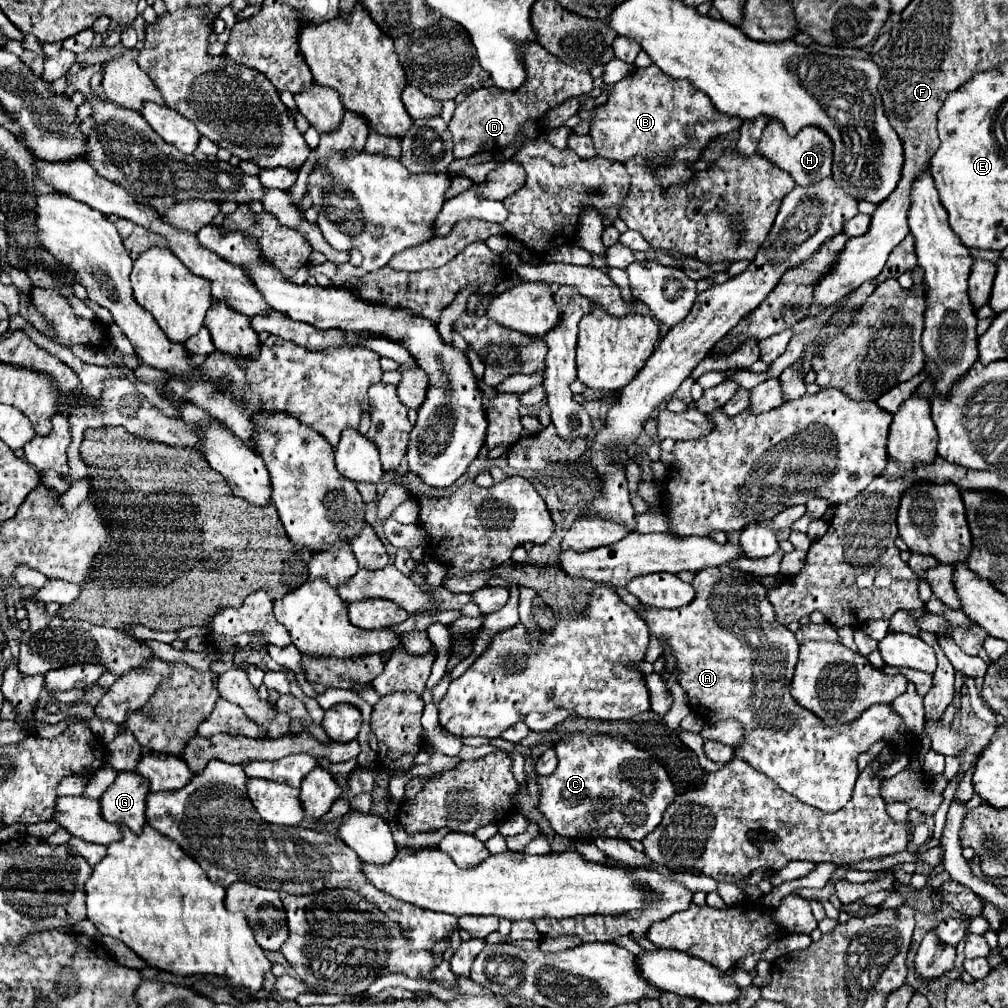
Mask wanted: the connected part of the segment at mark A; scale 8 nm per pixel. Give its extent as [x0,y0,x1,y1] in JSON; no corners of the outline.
[639,566,911,812]

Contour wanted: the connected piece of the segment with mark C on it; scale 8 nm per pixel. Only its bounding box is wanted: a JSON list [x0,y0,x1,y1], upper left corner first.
[539,736,675,840]

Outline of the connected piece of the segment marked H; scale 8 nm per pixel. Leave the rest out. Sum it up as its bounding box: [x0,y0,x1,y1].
[757,122,833,186]

